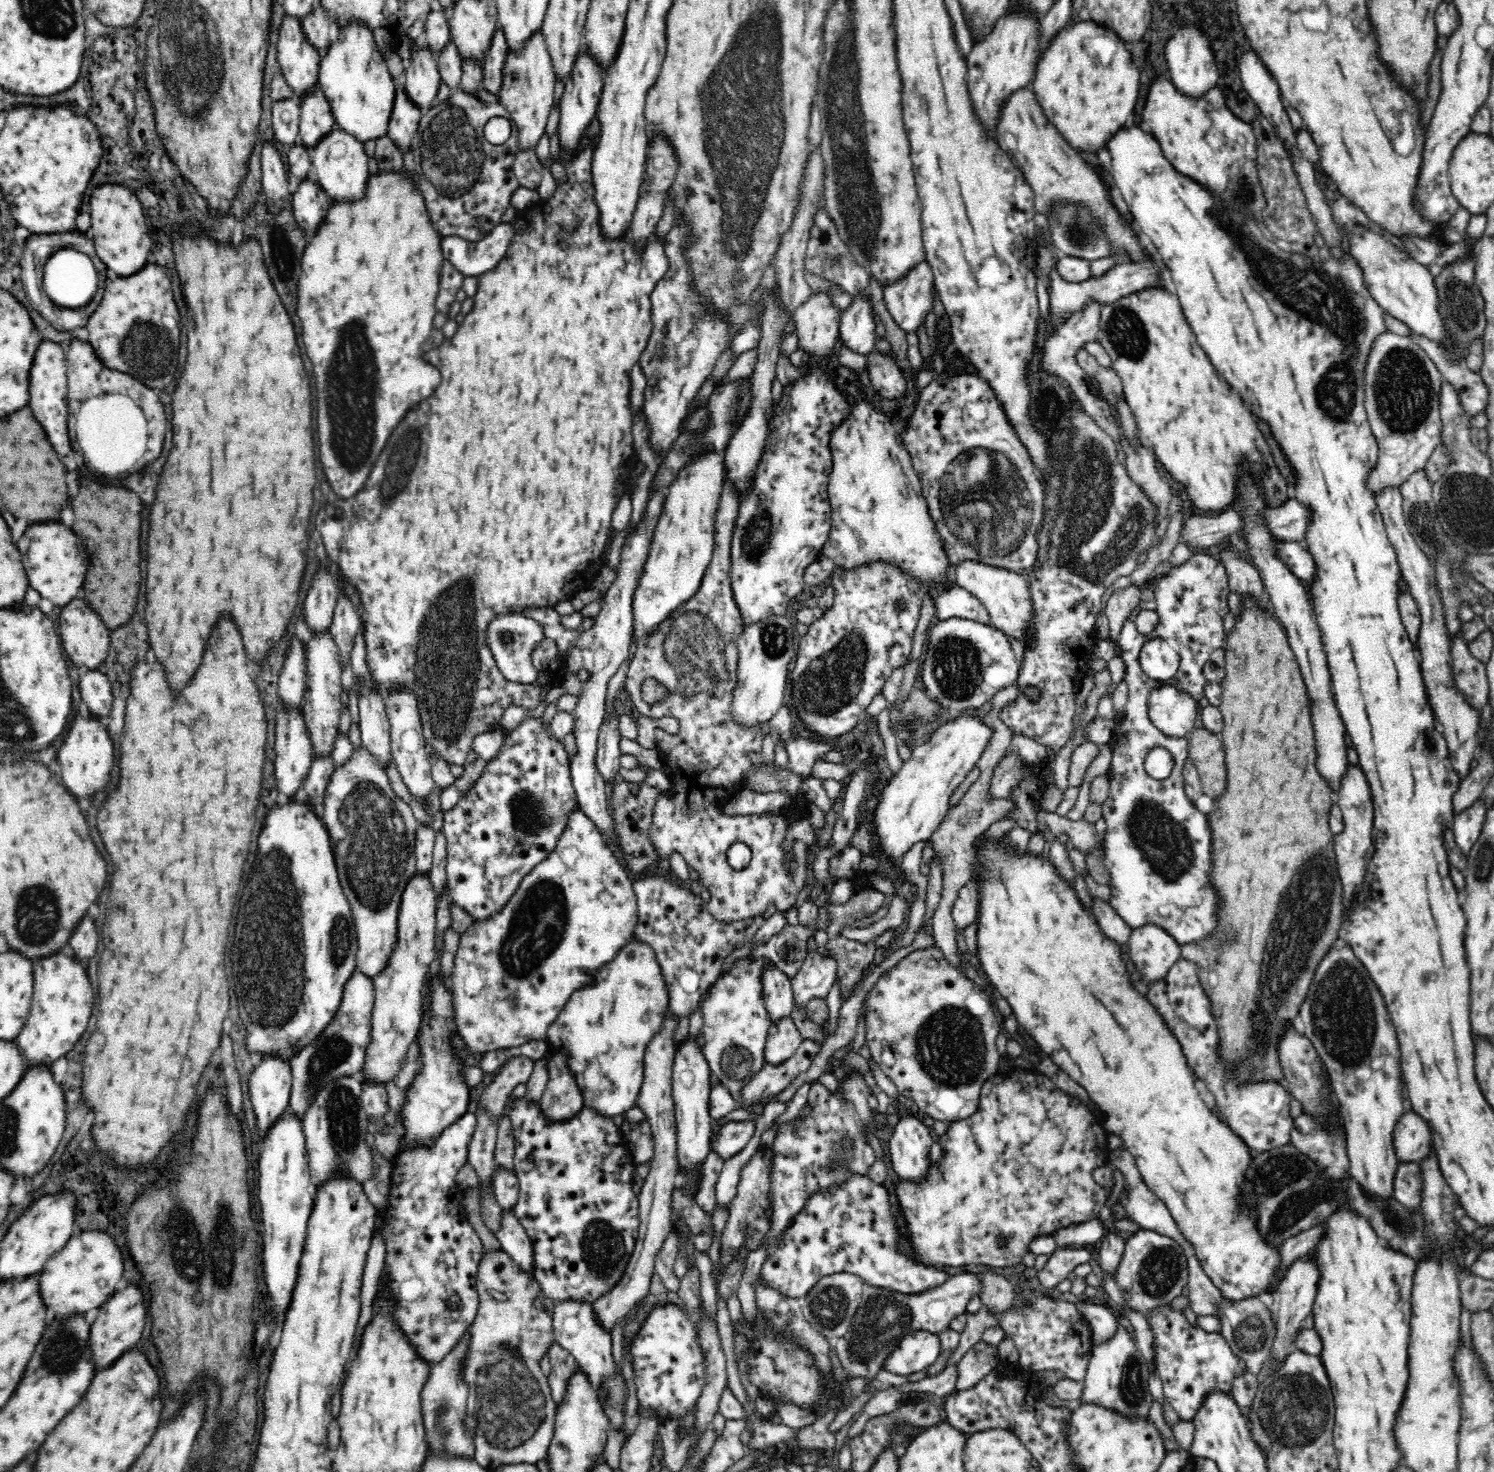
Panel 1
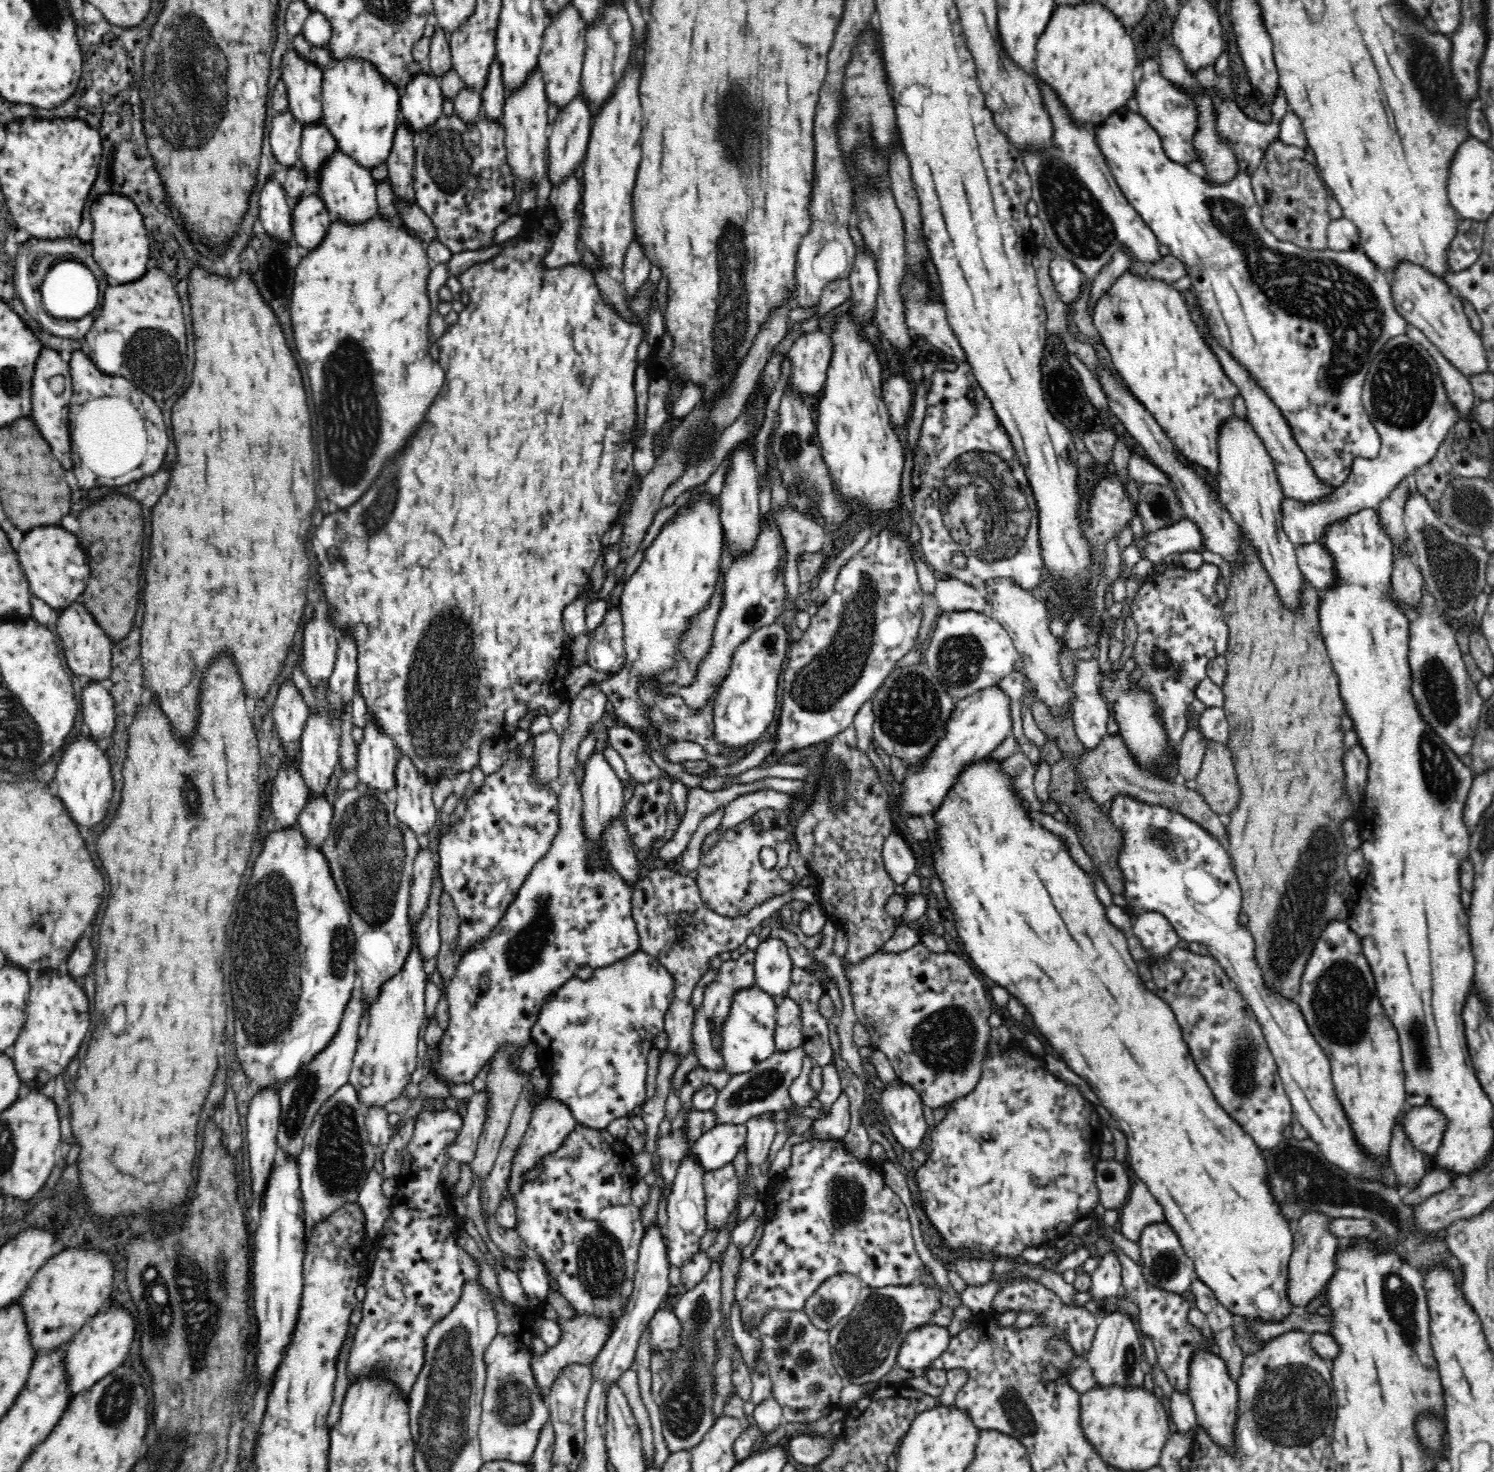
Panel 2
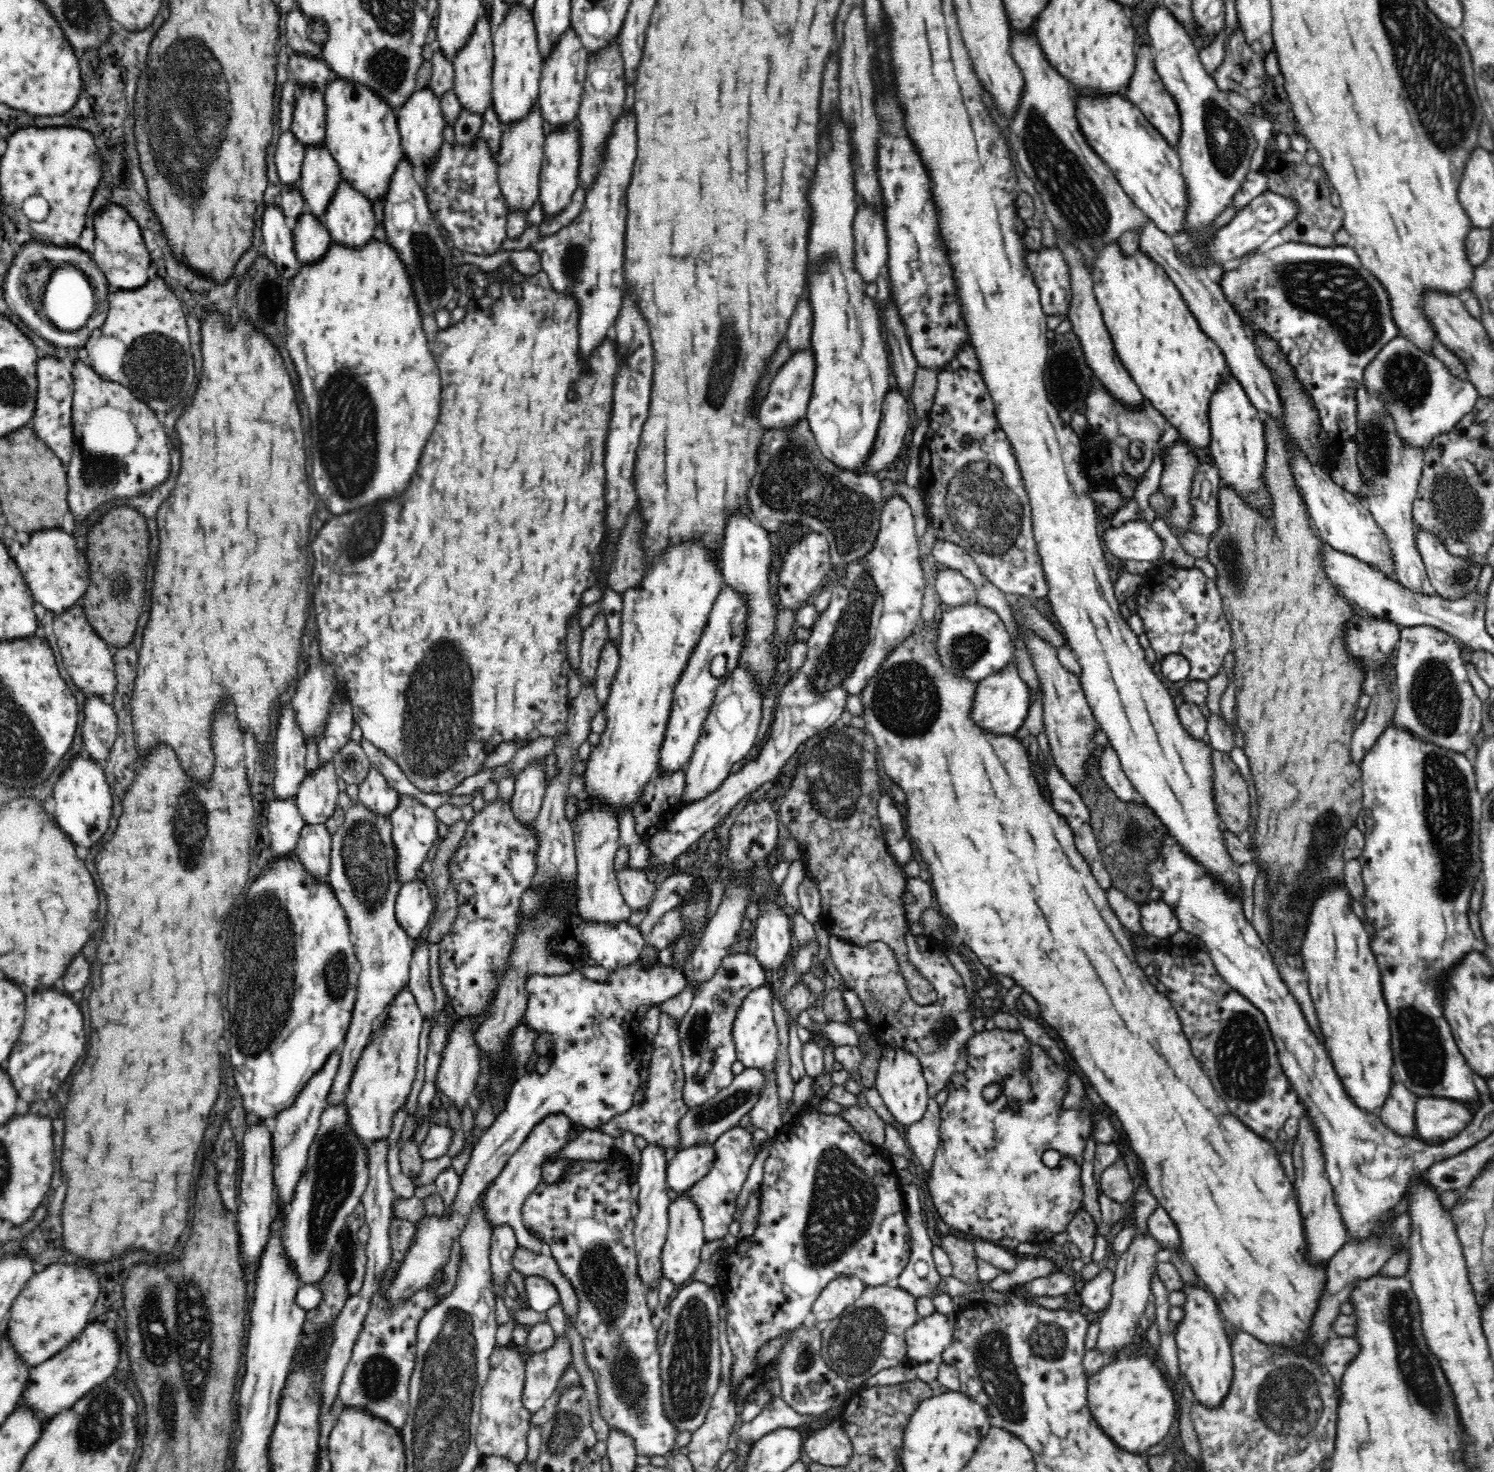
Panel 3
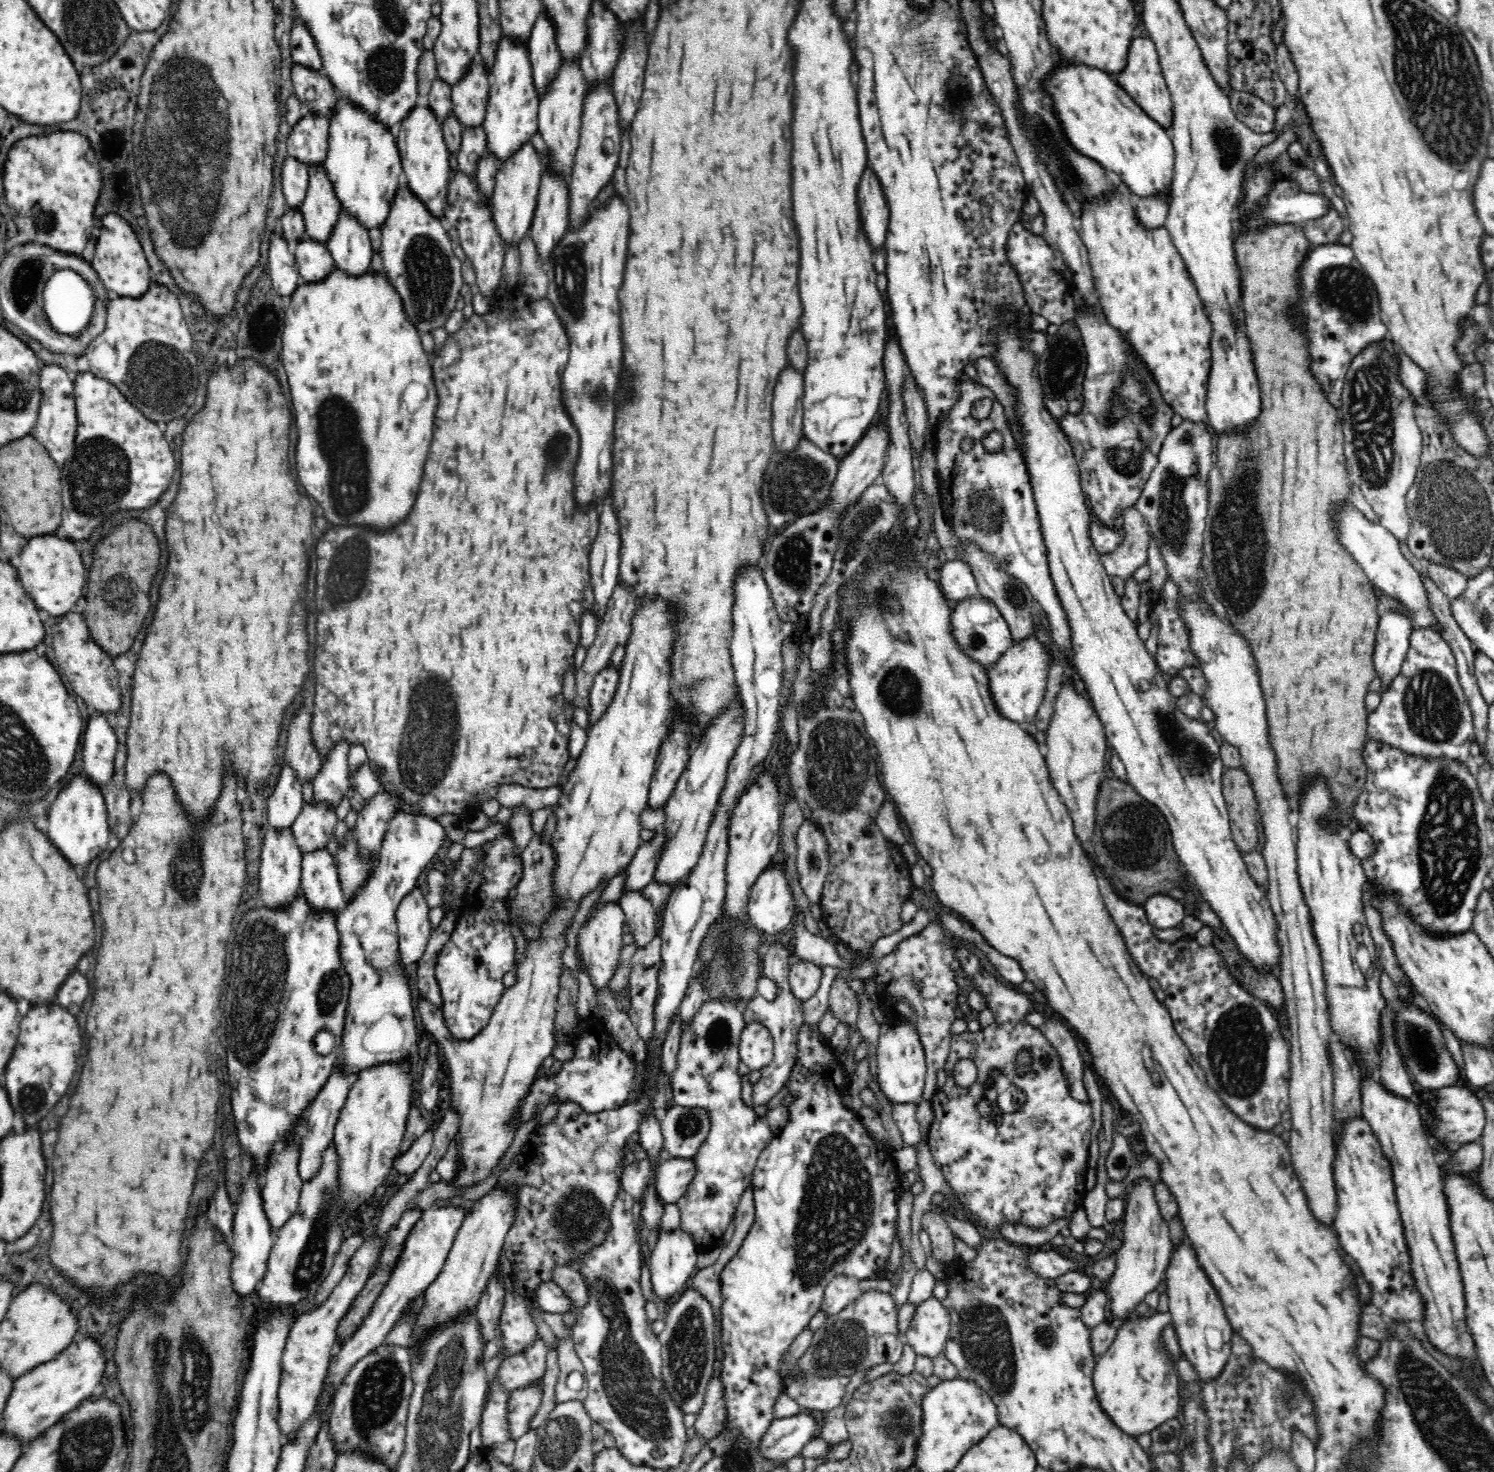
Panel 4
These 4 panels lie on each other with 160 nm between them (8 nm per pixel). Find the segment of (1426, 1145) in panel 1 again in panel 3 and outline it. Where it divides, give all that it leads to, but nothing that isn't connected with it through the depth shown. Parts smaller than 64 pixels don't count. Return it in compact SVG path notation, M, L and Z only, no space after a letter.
M1420 1097L1414 1114L1416 1138L1431 1145L1454 1138L1472 1122L1474 1111L1448 1098Z

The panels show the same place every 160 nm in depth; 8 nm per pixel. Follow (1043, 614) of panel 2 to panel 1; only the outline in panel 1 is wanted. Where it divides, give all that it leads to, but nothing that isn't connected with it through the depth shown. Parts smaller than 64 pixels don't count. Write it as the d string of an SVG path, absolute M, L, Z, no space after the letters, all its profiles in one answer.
M964 560L955 567L957 586L970 592L976 599L982 602L991 616L991 625L1005 631L1009 636L1024 642L1028 632L1028 622L1034 616L1032 611L1029 583L1022 573L1002 568L1001 566L990 566L975 560Z

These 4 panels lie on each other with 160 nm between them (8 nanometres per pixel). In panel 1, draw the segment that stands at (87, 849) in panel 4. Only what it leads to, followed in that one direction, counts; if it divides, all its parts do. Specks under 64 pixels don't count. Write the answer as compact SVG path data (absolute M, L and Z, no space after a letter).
M90 712L84 717L76 714L64 743L57 752L57 766L61 769L61 782L74 796L92 796L102 790L108 780L112 767L116 766L114 742L109 732L106 732L101 719Z

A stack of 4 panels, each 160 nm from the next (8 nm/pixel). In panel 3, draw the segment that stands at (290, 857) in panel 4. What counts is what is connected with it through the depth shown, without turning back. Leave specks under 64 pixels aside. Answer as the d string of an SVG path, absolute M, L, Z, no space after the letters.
M274 796L267 806L266 820L273 856L278 858L295 852L298 836L305 825L295 798Z

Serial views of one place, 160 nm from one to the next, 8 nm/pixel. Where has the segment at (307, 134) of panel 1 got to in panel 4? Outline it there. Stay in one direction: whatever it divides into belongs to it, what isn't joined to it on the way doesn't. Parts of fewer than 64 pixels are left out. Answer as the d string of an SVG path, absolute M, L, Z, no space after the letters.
M322 162L308 164L308 186L301 210L306 232L318 242L326 242L338 220L341 203Z

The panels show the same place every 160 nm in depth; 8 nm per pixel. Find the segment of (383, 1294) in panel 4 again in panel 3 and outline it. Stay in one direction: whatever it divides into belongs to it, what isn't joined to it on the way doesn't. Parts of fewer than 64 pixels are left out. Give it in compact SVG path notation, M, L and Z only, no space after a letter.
M642 958L633 964L609 971L609 976L604 981L590 980L576 971L566 975L534 975L527 978L526 988L529 998L523 1020L528 1031L536 1031L540 1035L546 1034L550 1038L552 1047L547 1052L551 1061L550 1069L544 1075L531 1073L515 1080L510 1096L505 1102L505 1109L497 1116L494 1124L480 1135L479 1142L471 1152L450 1214L442 1217L424 1216L419 1220L419 1227L411 1247L385 1294L385 1298L389 1298L391 1304L398 1302L402 1296L408 1298L410 1294L430 1284L432 1278L440 1272L440 1268L445 1266L449 1260L452 1242L462 1234L468 1216L475 1206L474 1202L480 1198L486 1186L489 1186L490 1182L493 1182L502 1172L508 1159L522 1146L529 1132L538 1122L549 1114L562 1113L574 1125L584 1127L584 1130L599 1130L599 1126L609 1123L618 1115L627 1113L633 1108L632 1099L636 1091L640 1090L640 1082L642 1082L641 1055L635 1049L643 1041L640 1035L640 1023L644 1015L653 1007L662 1006L670 998L678 996L684 991L685 986L685 975L678 968L672 968L664 960L659 960L656 965L648 967Z

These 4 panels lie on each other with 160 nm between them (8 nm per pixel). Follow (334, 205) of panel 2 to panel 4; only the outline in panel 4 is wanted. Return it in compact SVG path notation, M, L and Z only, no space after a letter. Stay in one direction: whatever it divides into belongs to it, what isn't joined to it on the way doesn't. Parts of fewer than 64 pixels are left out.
M343 206L338 220L325 244L333 256L335 266L358 276L371 268L375 250L370 243L369 230Z

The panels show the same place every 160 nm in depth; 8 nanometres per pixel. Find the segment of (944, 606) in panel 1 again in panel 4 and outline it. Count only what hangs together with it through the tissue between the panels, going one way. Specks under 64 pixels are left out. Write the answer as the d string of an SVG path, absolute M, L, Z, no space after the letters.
M960 559L947 561L940 569L940 589L946 600L958 603L974 597L977 583L971 567Z

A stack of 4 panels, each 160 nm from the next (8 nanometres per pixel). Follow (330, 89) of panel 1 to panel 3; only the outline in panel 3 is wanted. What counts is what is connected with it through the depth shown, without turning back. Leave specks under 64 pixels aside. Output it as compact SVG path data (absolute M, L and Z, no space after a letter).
M337 75L322 93L326 104L325 145L338 163L341 178L354 182L353 187L374 202L374 198L387 194L390 176L405 156L395 110L369 86Z

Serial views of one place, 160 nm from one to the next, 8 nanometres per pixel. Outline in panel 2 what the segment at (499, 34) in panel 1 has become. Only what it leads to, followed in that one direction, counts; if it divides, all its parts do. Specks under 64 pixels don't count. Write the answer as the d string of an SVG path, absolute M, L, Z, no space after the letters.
M494 56L481 92L482 108L484 108L486 117L498 119L503 117L506 93L507 90L505 89L502 76L502 65L497 61L497 56Z

